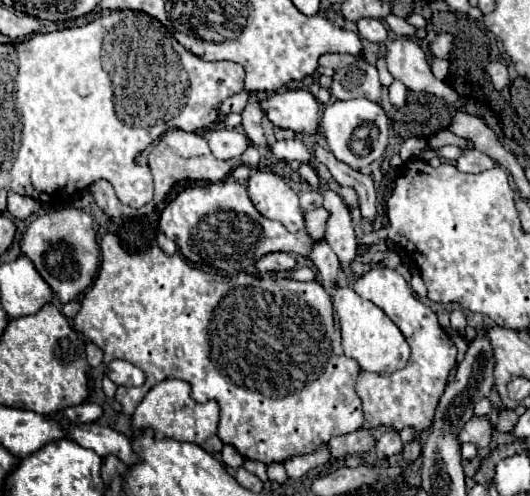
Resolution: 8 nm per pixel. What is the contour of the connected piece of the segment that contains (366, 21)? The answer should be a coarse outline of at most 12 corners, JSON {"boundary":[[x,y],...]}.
{"boundary":[[357,19],[359,37],[383,43],[387,31],[381,19]]}

